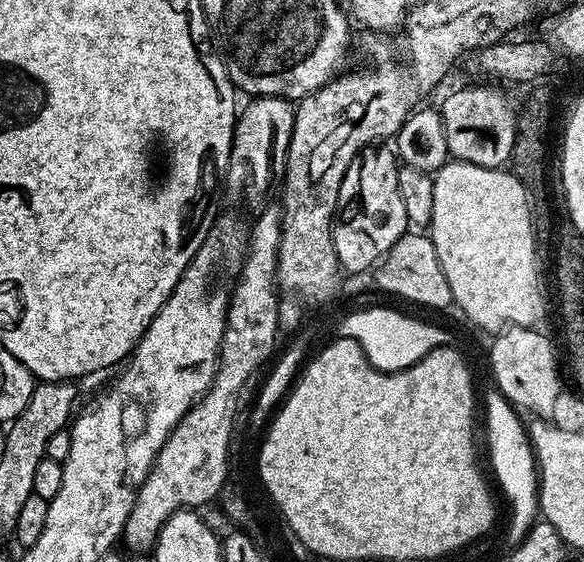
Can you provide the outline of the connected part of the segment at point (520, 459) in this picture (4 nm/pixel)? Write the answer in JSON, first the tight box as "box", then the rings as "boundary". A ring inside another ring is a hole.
{"box":[486,388,538,545],"boundary":[[[497,388],[486,395],[486,437],[490,463],[499,485],[512,503],[512,517],[508,531],[509,544],[515,545],[525,538],[538,517],[538,471],[531,440],[521,423],[519,412]]]}

